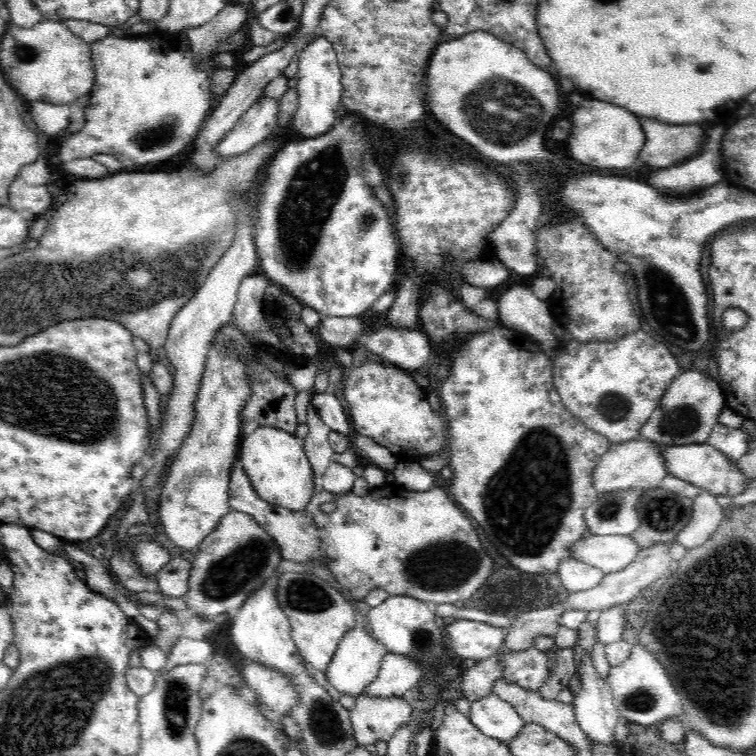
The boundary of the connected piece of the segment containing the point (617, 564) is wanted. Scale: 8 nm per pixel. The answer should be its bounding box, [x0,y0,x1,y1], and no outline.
[570,535,640,574]

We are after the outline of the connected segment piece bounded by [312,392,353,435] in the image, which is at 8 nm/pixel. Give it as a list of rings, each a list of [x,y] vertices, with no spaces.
[[[316,393],[312,397],[312,407],[331,430],[347,435],[353,427],[348,412],[344,411],[340,400],[332,393]]]

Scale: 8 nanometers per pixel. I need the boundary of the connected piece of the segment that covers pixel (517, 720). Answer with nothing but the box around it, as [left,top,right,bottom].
[468,692,525,743]

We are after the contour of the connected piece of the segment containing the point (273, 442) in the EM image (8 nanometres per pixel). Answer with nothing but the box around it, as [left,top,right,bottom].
[238,427,315,511]

